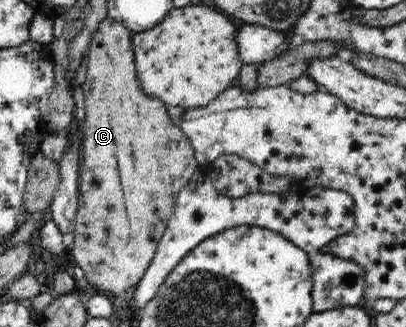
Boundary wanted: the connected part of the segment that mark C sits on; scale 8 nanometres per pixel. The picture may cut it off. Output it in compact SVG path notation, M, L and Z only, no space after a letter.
M107 16L99 25L88 49L88 67L84 90L86 115L81 125L83 163L74 244L68 251L84 272L84 277L99 293L124 297L126 291L136 288L151 265L159 240L163 237L169 218L173 215L176 197L191 179L193 171L201 167L195 159L193 146L180 126L169 120L166 105L141 91L131 50L133 32Z

